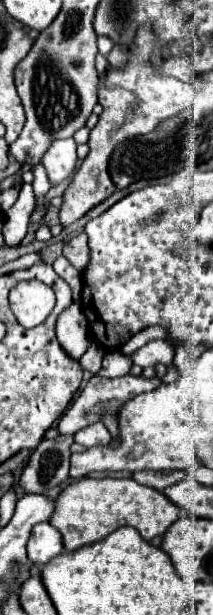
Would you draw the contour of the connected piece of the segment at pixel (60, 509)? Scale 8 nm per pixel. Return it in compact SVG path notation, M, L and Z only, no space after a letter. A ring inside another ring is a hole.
M84 477L80 481L70 483L56 499L56 511L50 517L50 525L54 525L62 533L64 547L68 551L76 551L78 547L92 545L104 537L108 537L118 527L130 525L140 531L140 535L150 541L156 535L164 535L168 527L180 517L178 505L174 505L162 491L140 485L132 479L92 479Z

